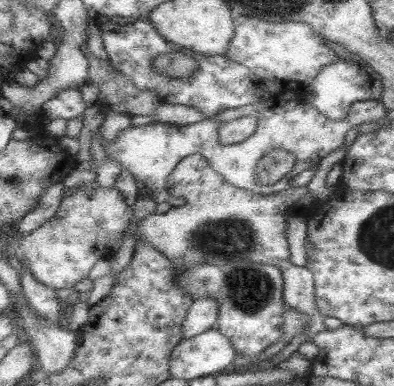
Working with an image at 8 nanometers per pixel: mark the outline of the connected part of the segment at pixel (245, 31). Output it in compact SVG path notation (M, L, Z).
M239 16L233 19L233 34L224 56L237 62L262 80L292 80L310 84L318 71L336 62L336 53L308 23L296 21L266 22L258 17Z

